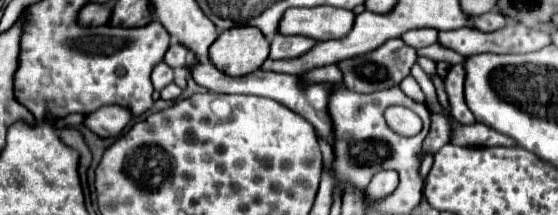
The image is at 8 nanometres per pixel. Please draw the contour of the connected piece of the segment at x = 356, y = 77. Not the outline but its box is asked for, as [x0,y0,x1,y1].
[338,38,418,92]

